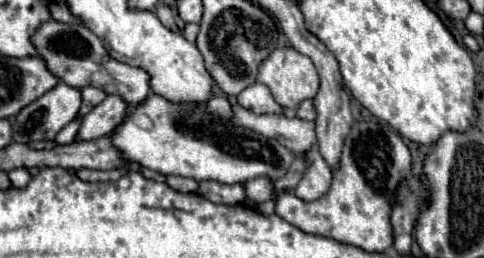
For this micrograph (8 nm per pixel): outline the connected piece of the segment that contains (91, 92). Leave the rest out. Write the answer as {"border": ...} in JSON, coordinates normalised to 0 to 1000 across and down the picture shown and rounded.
{"border":[[[174,337],[169,345],[169,415],[161,430],[165,453],[182,446],[198,407],[207,407],[211,391],[219,384],[219,360],[211,345],[198,345],[198,337]]]}

